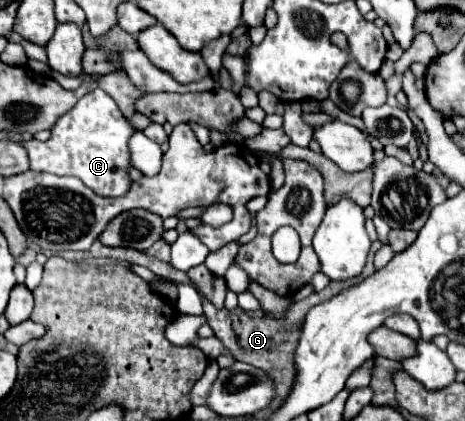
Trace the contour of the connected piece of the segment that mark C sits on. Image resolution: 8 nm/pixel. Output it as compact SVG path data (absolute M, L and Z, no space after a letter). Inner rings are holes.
M94 89L56 121L56 125L50 129L52 135L46 143L30 139L22 145L30 157L30 171L74 175L96 195L120 197L132 185L128 173L128 169L132 167L128 141L134 131L136 129L120 113L118 105L102 89Z

